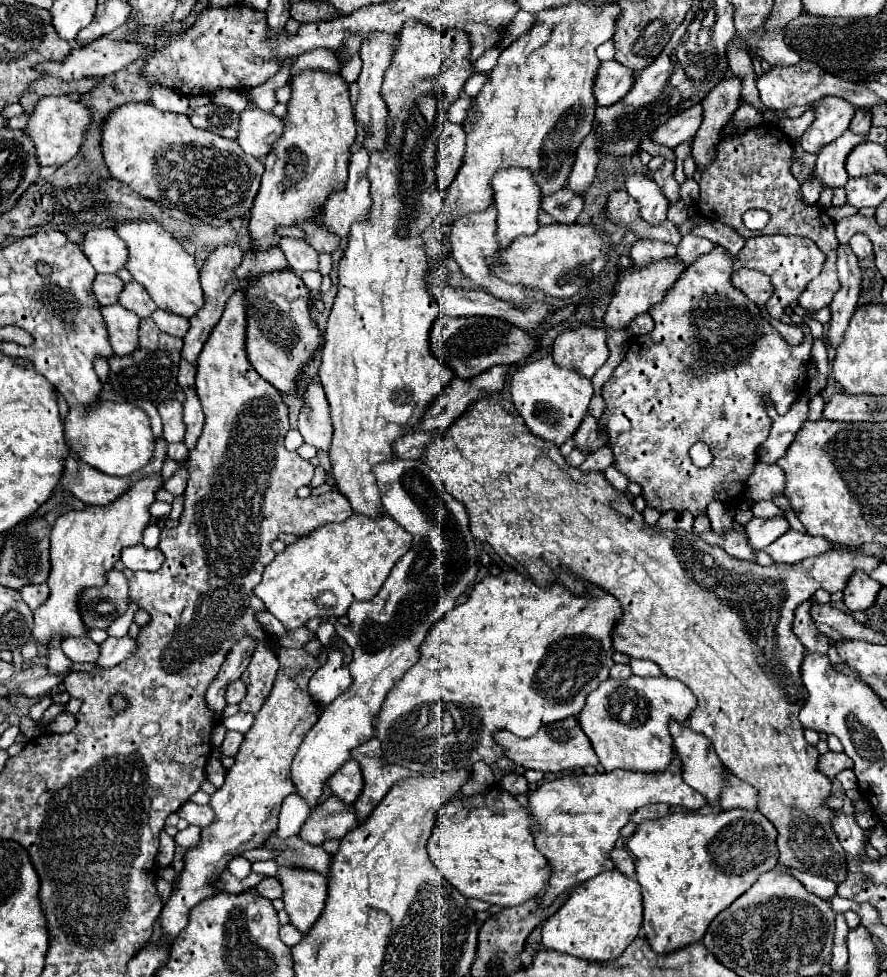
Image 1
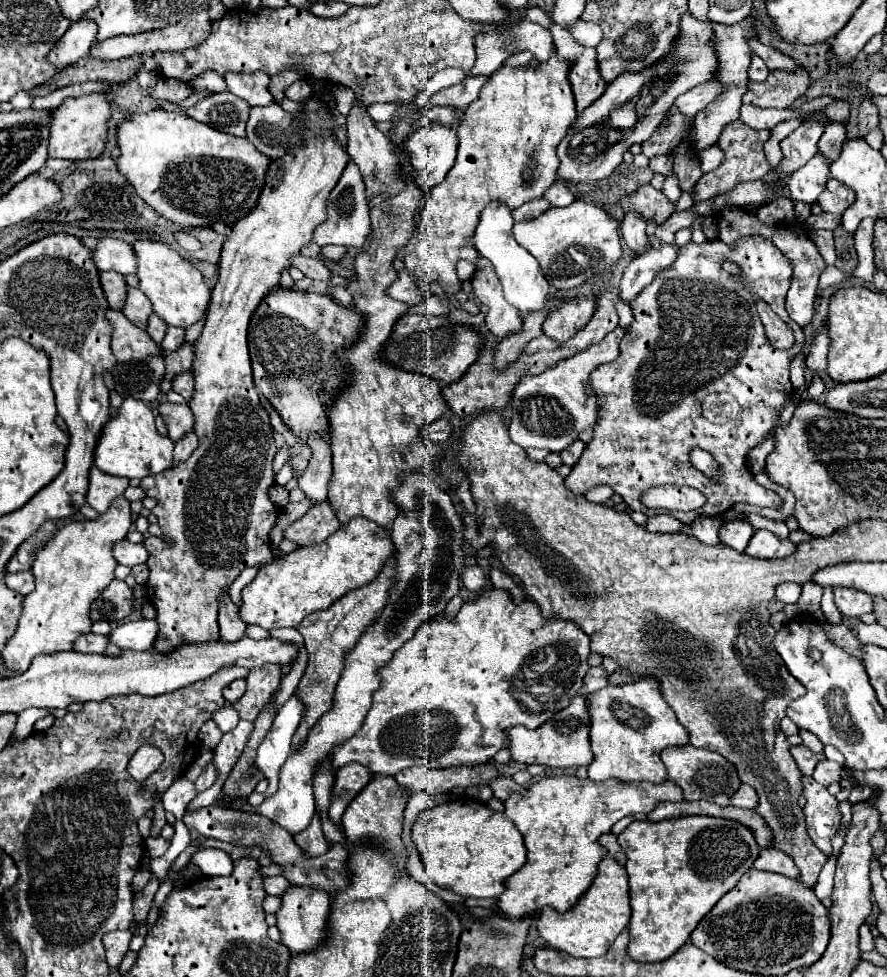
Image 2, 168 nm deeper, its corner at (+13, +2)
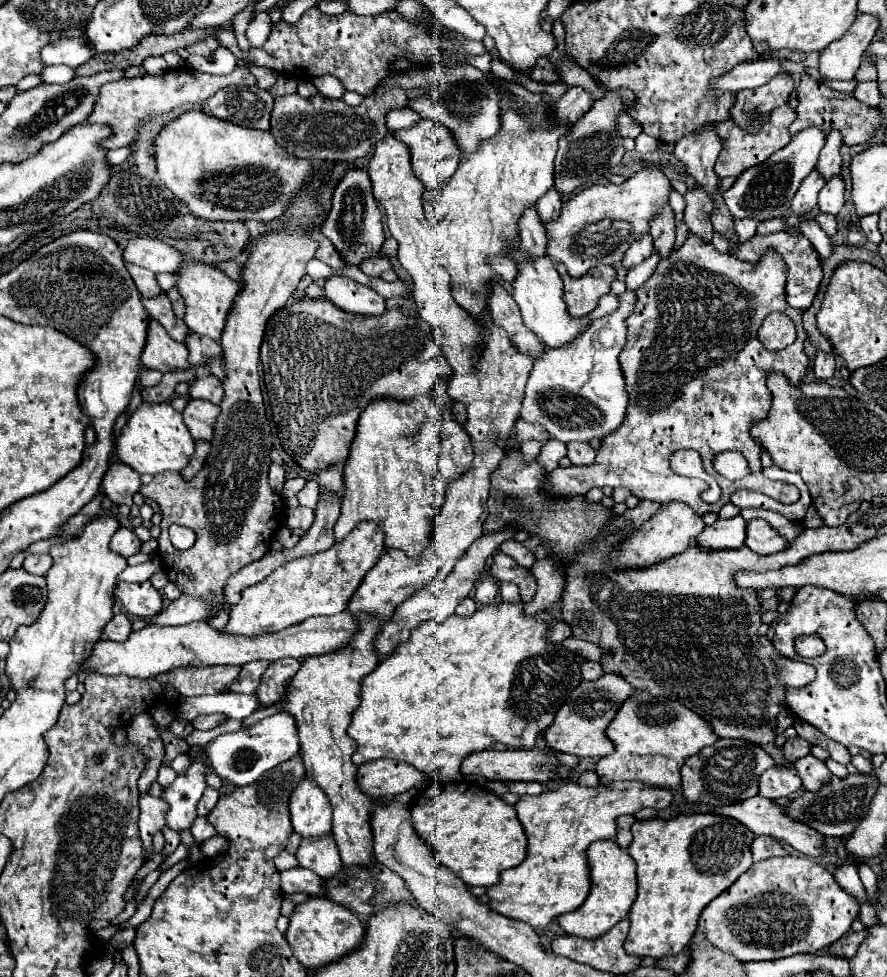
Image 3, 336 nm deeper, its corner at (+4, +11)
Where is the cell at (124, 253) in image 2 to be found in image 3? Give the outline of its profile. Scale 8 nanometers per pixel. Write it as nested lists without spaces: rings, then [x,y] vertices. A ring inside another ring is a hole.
[[[133,238],[123,250],[125,262],[137,264],[151,272],[173,272],[179,268],[181,256],[173,246],[167,246],[155,238]]]

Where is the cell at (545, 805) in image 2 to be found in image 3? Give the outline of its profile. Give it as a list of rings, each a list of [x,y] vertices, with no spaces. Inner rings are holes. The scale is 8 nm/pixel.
[[[561,782],[557,788],[537,796],[521,796],[515,804],[529,838],[527,858],[501,874],[499,884],[487,888],[489,906],[499,914],[523,920],[533,928],[547,926],[563,912],[579,908],[591,888],[591,868],[587,848],[597,840],[615,840],[617,816],[635,814],[639,808],[667,808],[673,794],[667,788],[647,786],[643,782],[613,782],[597,788],[577,782]]]

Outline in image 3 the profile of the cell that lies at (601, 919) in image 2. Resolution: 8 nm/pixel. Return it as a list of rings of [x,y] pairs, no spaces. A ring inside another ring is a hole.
[[[615,840],[593,842],[587,850],[587,856],[591,864],[591,892],[577,910],[561,914],[557,922],[569,936],[595,940],[629,916],[629,910],[637,898],[637,874],[635,860],[629,856],[627,850],[621,850]]]

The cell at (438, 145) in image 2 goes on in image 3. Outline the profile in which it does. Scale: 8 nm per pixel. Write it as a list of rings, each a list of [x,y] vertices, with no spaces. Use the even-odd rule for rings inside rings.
[[[421,120],[417,126],[413,126],[409,130],[397,130],[395,136],[409,146],[413,172],[423,182],[423,186],[429,190],[441,190],[445,186],[445,182],[453,176],[453,172],[463,156],[463,150],[457,144],[457,140],[453,140],[451,130],[441,124],[435,124],[433,120]]]

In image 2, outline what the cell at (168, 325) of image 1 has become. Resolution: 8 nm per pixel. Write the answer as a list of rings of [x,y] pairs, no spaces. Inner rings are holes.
[[[168,327],[168,333],[166,333],[164,341],[162,341],[162,349],[164,349],[166,353],[172,353],[172,351],[178,349],[182,343],[184,343],[184,331],[178,329],[178,327]]]

